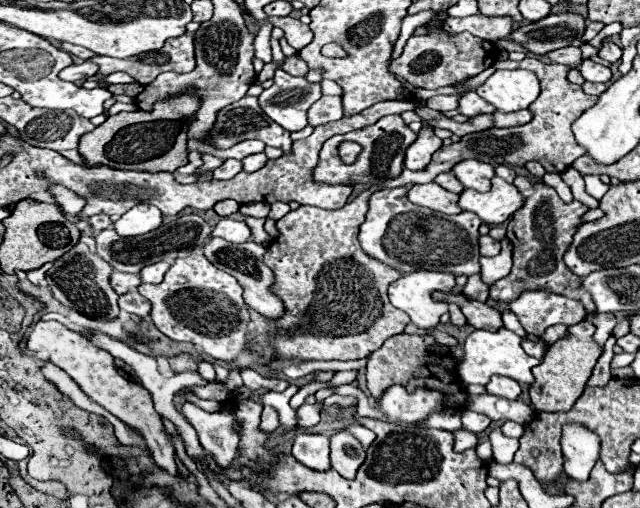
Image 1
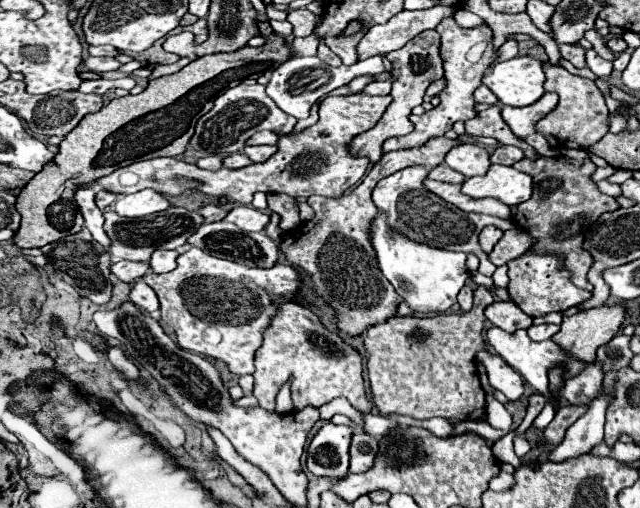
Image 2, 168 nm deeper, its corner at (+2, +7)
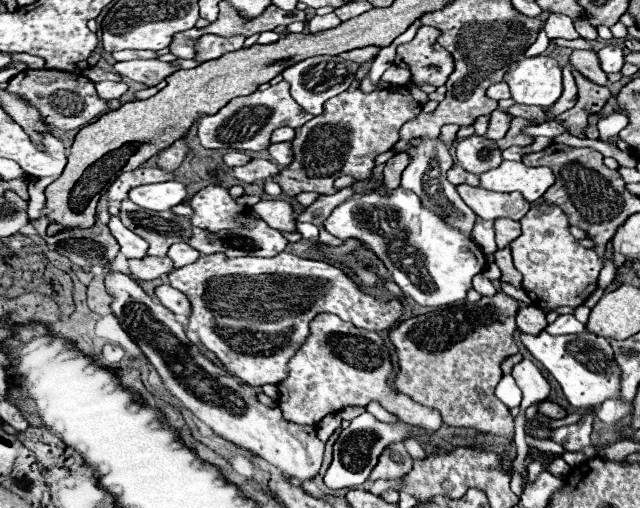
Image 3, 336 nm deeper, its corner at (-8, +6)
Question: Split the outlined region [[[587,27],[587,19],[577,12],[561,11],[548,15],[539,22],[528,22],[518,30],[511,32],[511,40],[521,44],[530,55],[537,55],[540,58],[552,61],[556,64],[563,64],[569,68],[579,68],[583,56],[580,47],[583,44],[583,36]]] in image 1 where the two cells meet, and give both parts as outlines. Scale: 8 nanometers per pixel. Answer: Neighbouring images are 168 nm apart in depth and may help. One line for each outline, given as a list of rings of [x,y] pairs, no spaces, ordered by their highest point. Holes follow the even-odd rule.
[[[561,11],[539,22],[528,22],[511,32],[511,40],[521,44],[530,55],[544,58],[558,48],[580,48],[587,27],[587,19],[577,12]]]
[[[574,46],[552,50],[552,52],[546,54],[544,58],[556,64],[569,66],[569,68],[571,69],[579,68],[583,61],[582,51],[580,50],[580,48]]]

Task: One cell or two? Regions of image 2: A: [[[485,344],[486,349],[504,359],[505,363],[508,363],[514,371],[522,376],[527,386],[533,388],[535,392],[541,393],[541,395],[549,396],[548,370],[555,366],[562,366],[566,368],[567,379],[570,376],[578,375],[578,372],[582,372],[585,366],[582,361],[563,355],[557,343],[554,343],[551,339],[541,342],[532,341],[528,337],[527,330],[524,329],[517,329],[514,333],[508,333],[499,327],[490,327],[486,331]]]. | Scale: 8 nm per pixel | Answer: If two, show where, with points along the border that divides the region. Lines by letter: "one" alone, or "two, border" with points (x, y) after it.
A: one

